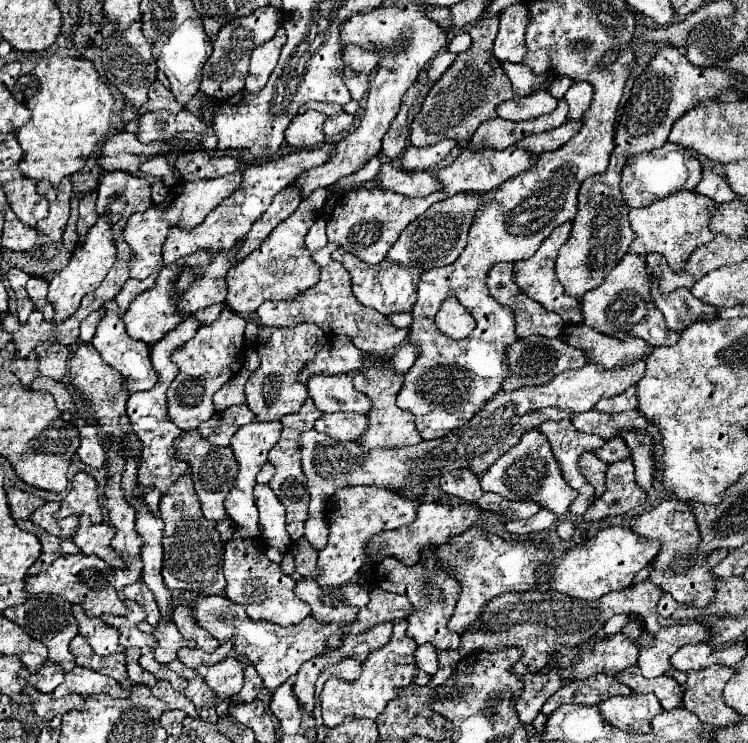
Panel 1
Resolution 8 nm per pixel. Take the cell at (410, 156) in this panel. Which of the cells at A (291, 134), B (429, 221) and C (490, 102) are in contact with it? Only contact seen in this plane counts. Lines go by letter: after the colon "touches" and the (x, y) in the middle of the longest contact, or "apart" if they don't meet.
A: apart
B: apart
C: touches (434, 143)

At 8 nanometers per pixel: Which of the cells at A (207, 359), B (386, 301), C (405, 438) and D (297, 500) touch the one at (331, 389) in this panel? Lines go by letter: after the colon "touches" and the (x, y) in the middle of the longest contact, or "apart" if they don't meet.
A: apart
B: apart
C: touches (362, 393)
D: touches (314, 404)

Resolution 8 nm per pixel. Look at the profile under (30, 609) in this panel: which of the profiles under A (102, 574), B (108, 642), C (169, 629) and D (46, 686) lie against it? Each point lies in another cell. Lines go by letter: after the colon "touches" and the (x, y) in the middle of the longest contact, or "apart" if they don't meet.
A: touches (54, 595)
B: touches (74, 619)
C: apart
D: touches (58, 665)

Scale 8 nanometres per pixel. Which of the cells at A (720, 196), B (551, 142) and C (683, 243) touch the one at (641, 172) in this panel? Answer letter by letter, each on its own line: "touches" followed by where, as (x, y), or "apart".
A: touches (700, 180)
B: apart
C: touches (663, 197)

